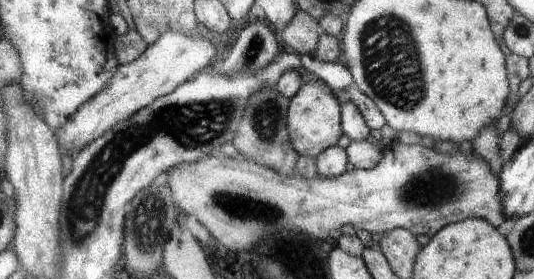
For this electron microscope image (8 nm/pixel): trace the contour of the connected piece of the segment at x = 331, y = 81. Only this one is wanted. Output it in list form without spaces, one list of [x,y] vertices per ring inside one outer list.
[[[298,54],[298,57],[300,57],[302,67],[308,73],[312,73],[316,78],[324,81],[332,90],[340,91],[354,85],[350,71],[346,67],[342,67],[340,63],[322,62],[312,54]]]

